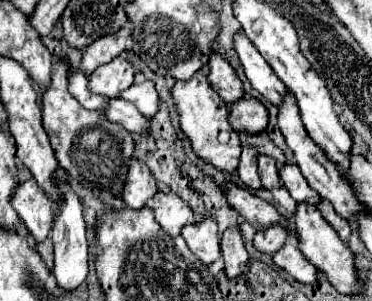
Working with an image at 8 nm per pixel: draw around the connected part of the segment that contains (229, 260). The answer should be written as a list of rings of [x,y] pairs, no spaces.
[[[227,228],[221,236],[221,254],[225,258],[225,274],[227,278],[235,278],[247,268],[249,254],[245,250],[243,234],[239,228]]]

